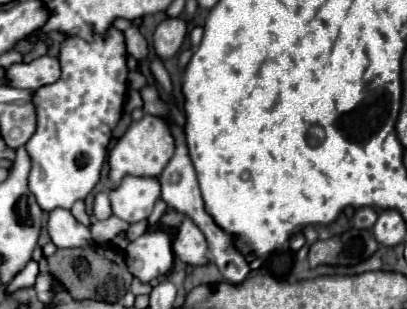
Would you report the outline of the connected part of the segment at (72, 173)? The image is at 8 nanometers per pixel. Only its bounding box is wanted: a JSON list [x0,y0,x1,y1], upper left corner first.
[26,27,128,211]

